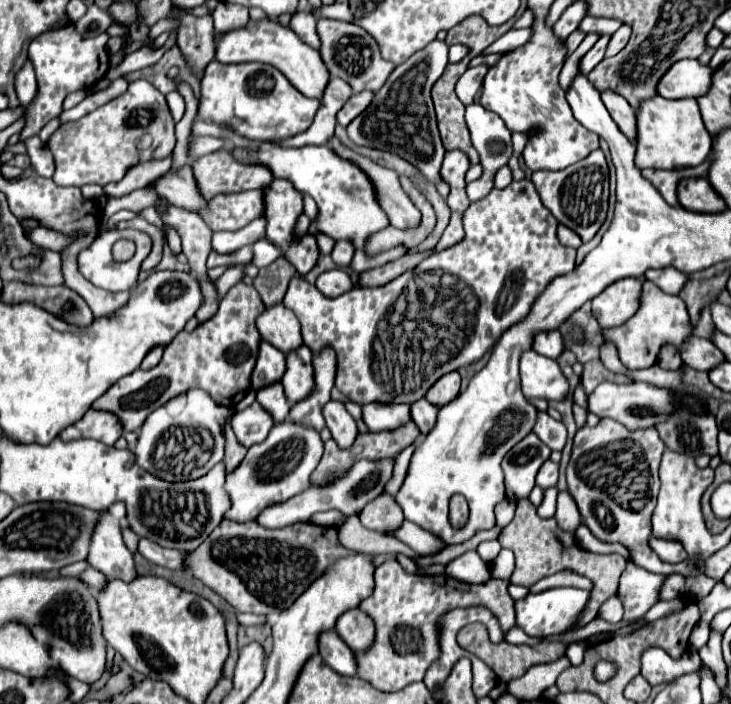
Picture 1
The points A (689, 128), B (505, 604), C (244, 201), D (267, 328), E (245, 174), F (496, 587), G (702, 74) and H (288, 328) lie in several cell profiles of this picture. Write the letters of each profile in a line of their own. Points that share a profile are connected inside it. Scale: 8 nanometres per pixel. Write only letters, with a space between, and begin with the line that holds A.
A
B F
C
D H
E
G

